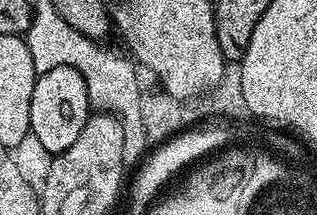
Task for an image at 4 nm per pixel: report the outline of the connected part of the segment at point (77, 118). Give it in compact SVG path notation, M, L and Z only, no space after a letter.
M60 67L37 76L35 89L31 93L29 129L32 138L38 139L51 157L63 153L74 145L79 133L83 132L90 114L87 85L85 78L78 71L70 67Z

